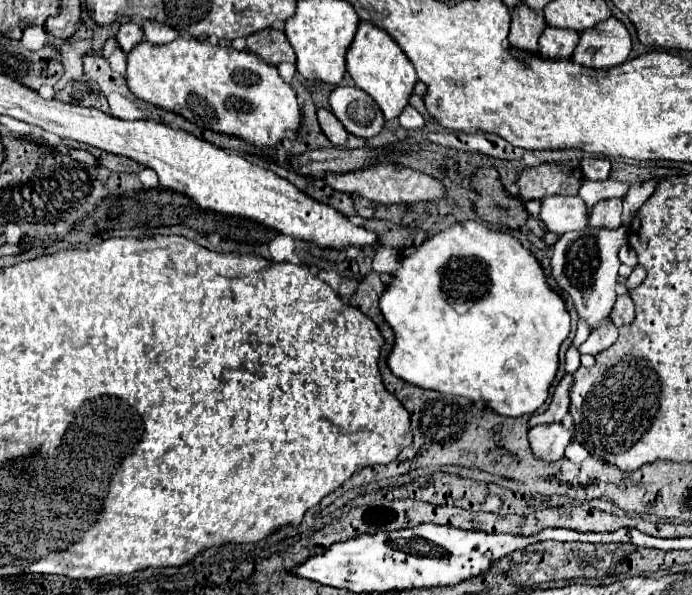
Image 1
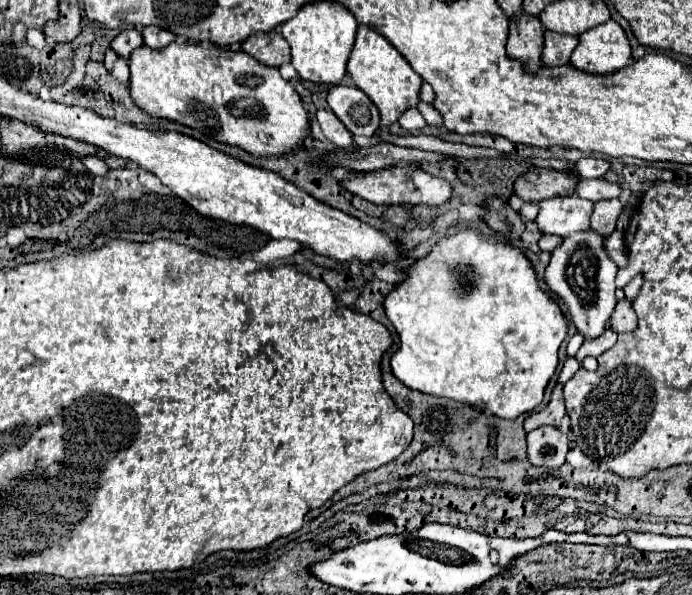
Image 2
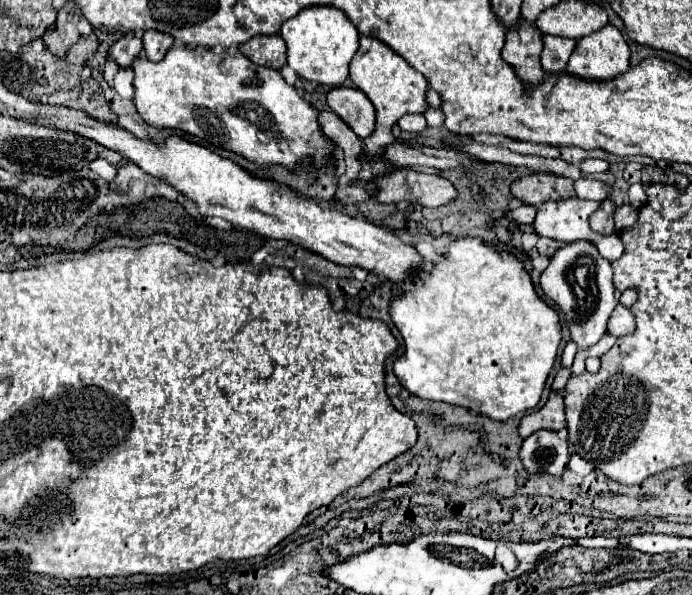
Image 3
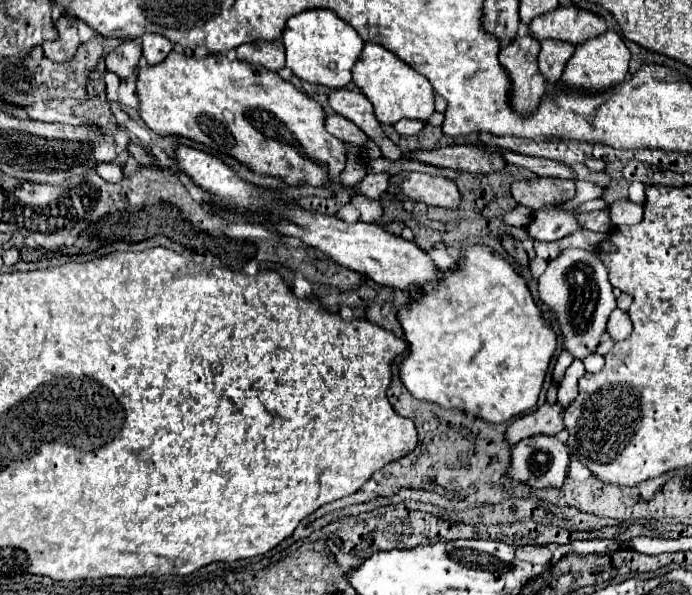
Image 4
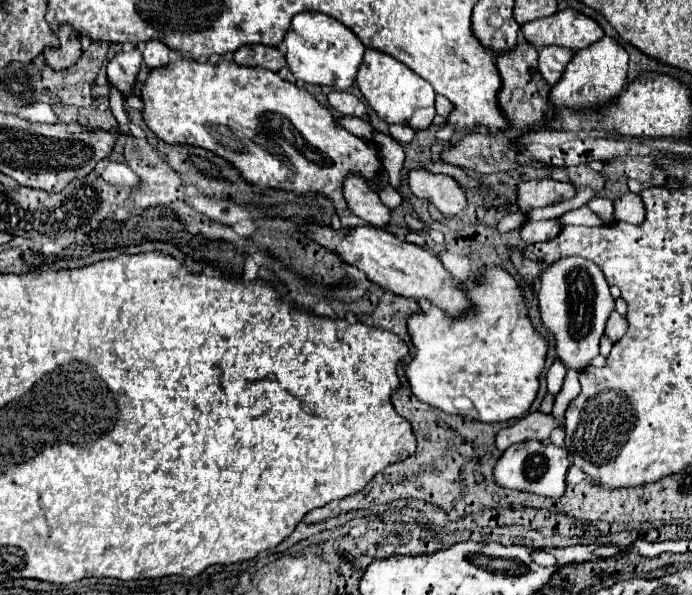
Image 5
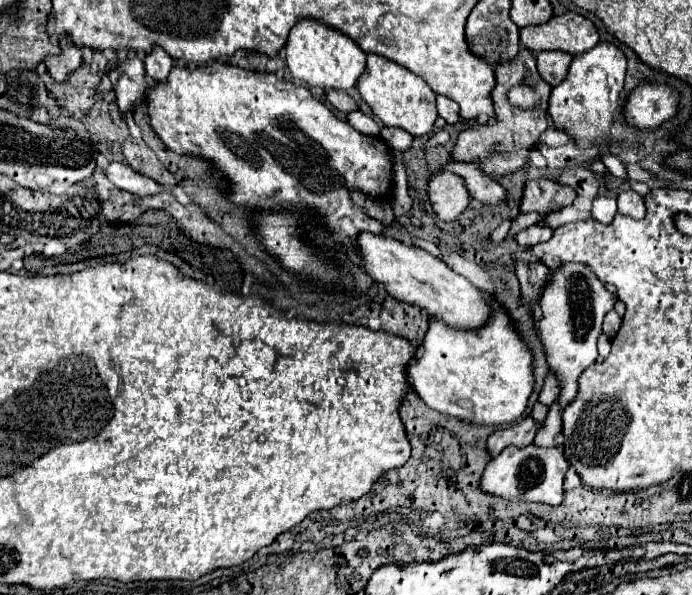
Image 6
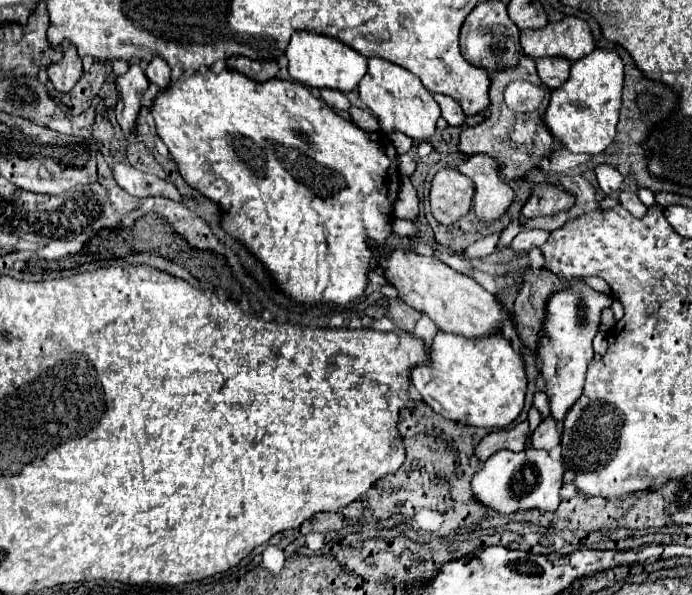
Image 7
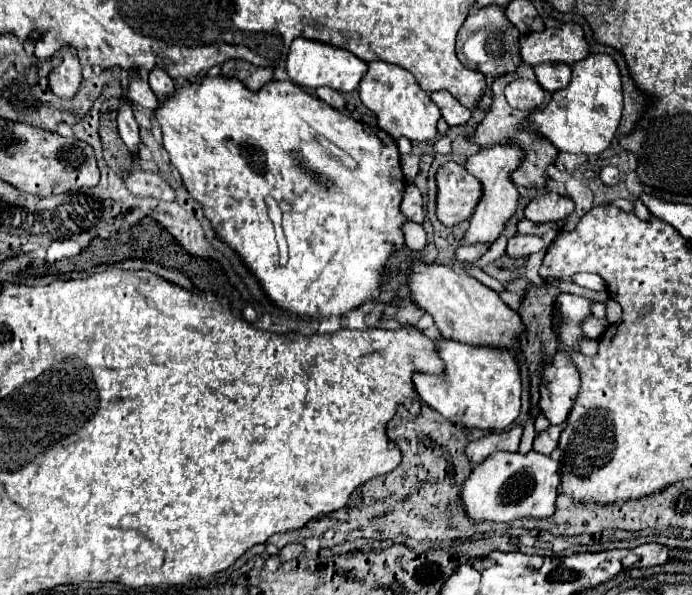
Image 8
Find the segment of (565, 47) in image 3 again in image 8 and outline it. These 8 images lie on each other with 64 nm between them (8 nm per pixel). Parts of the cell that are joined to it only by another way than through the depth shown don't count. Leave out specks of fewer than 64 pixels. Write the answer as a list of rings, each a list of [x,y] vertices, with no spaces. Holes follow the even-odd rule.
[[[540,64],[534,68],[538,84],[548,90],[548,92],[556,92],[558,88],[564,88],[570,80],[572,68],[570,64]]]

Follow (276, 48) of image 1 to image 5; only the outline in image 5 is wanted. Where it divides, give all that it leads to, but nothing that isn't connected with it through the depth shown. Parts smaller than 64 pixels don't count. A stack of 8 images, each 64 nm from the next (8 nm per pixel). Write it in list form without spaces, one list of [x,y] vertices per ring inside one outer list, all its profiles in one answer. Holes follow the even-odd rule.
[[[264,44],[240,46],[234,52],[234,62],[240,66],[262,66],[272,72],[278,72],[280,68],[286,66],[286,58],[276,46],[264,46]]]

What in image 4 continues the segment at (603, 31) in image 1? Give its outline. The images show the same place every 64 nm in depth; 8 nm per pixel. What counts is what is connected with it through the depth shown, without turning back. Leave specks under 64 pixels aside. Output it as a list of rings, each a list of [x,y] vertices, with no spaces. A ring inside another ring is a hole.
[[[606,30],[604,34],[594,36],[594,40],[586,40],[584,44],[576,46],[576,52],[572,54],[572,58],[564,68],[560,84],[570,88],[582,88],[588,92],[600,92],[626,78],[628,62],[630,62],[630,50],[626,48],[624,40],[614,30]]]

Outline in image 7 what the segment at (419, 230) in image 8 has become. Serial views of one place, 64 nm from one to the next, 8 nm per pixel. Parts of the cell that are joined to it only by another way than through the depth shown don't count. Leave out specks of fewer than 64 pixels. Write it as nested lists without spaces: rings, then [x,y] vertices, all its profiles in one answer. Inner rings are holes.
[[[394,220],[392,222],[392,230],[400,236],[414,236],[416,234],[416,226],[408,220]]]

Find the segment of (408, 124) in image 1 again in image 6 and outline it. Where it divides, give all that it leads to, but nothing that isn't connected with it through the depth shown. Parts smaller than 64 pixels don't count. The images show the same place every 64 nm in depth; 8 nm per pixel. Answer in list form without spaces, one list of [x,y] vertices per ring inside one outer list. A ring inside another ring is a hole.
[[[384,128],[382,132],[380,132],[380,136],[386,140],[386,142],[390,142],[390,146],[394,146],[394,148],[398,148],[398,150],[406,150],[410,144],[412,144],[412,134],[410,132],[404,132],[402,128]]]

